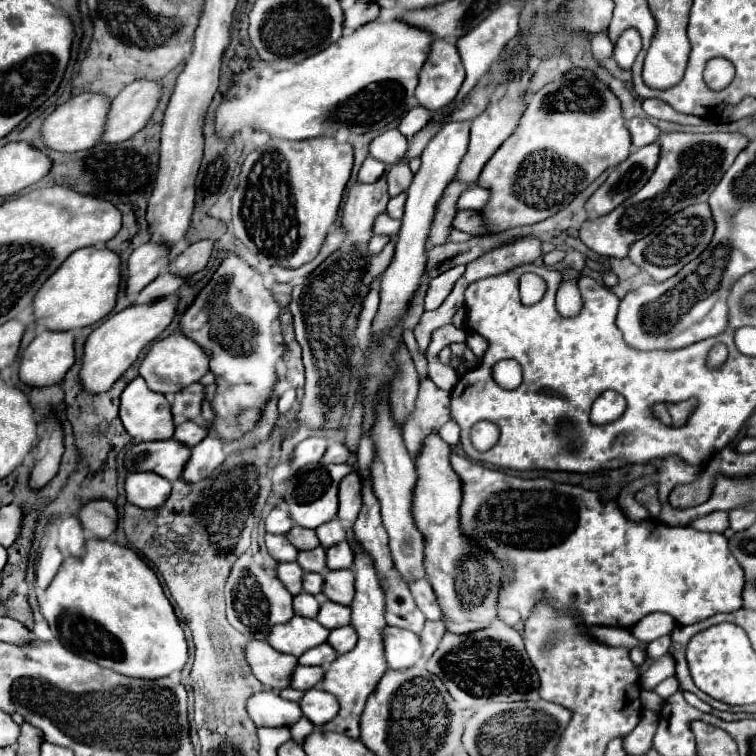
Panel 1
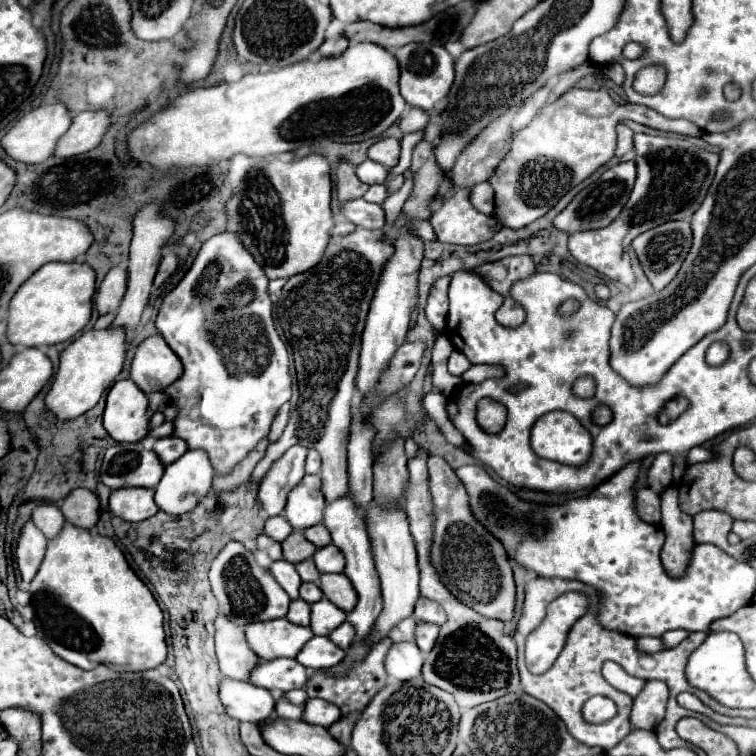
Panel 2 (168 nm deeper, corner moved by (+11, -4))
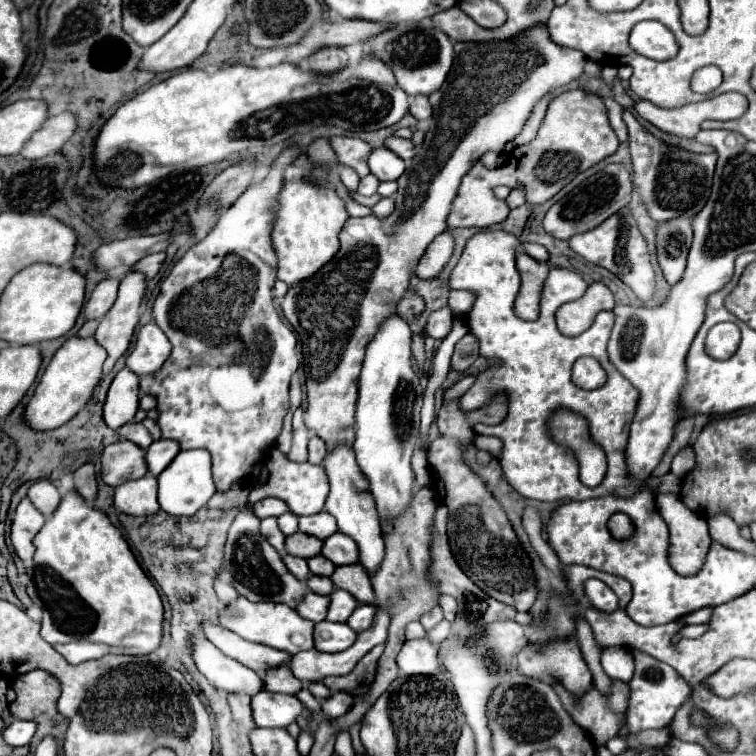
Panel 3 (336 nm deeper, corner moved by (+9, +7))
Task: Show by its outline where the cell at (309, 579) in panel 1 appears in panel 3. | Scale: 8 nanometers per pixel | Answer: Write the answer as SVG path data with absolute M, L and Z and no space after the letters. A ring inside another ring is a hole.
M310 575L310 577L308 577L308 581L306 581L306 585L308 585L314 593L318 593L318 595L330 595L330 593L334 591L334 583L332 583L332 579L330 579L330 577Z

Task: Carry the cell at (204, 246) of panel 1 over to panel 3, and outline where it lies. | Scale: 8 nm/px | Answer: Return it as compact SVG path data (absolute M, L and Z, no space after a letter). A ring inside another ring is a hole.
M154 253L154 255L150 255L150 257L144 257L142 261L138 261L136 265L132 265L130 269L128 269L128 273L132 271L132 273L142 273L146 279L152 279L156 273L158 273L158 269L160 269L160 265L164 263L164 259L166 259L166 253Z

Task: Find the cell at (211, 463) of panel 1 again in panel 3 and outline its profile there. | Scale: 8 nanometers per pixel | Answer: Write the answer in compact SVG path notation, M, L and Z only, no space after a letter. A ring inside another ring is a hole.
M194 449L186 453L178 453L176 459L158 475L158 503L162 511L174 515L174 517L190 517L198 509L202 509L208 499L216 493L212 483L212 471L210 471L210 453L204 449Z

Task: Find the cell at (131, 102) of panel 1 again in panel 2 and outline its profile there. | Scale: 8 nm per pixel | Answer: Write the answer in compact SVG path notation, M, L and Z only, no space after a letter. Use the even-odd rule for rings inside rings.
M88 110L74 116L72 128L60 138L56 148L58 158L78 156L100 146L104 134L108 132L112 118L106 110Z

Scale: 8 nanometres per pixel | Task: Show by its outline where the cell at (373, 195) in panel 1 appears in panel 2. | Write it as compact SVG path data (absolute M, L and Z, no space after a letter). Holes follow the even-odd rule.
M344 162L340 164L338 168L338 176L336 176L336 190L338 190L338 200L340 204L348 202L348 200L356 200L356 198L362 198L368 190L368 186L364 182L358 180L356 168L344 168Z

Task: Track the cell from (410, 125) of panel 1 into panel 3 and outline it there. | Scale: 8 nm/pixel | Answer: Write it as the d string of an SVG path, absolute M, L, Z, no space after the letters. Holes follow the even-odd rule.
M416 95L410 99L410 113L418 119L418 121L424 121L432 115L432 105L428 101L426 95Z

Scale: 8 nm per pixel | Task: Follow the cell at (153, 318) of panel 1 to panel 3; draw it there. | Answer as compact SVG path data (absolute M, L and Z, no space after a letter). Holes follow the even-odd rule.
M70 337L52 357L44 375L40 377L34 395L24 407L22 421L32 431L52 431L70 421L94 395L96 385L102 377L102 363L106 359L106 351L92 339Z

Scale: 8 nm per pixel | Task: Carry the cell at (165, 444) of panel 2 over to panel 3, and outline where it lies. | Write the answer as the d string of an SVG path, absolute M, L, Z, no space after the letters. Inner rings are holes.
M160 439L160 441L154 441L150 445L150 449L146 451L146 465L148 465L148 473L158 477L170 463L172 459L178 455L178 443L176 441L166 441L166 439Z

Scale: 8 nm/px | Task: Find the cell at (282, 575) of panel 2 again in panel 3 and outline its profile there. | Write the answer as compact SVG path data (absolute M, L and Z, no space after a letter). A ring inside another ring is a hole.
M284 555L282 559L284 559L286 567L288 567L300 581L306 581L306 579L310 577L310 569L308 569L306 559L302 559L302 557L294 557L294 555Z

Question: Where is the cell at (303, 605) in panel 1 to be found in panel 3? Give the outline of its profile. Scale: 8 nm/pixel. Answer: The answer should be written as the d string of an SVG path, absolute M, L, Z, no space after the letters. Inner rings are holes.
M308 591L306 599L302 599L298 603L298 613L314 623L320 623L326 619L326 613L328 613L328 605L330 605L330 599L326 595L318 595L318 593L312 593Z

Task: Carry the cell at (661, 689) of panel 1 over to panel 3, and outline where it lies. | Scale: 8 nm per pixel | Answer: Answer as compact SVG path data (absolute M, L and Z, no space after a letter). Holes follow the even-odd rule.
M632 649L632 655L634 655L636 671L634 671L634 677L628 681L630 697L628 697L628 713L626 713L630 733L668 727L672 723L676 711L692 697L694 689L670 665L650 657L648 653L644 653L640 649Z

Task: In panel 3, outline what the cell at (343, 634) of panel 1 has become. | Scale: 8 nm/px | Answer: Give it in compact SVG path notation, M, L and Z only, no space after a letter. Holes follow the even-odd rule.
M358 605L358 609L350 615L350 621L346 621L352 629L356 629L356 633L362 633L366 631L370 625L372 625L372 619L376 615L378 607L376 605Z

